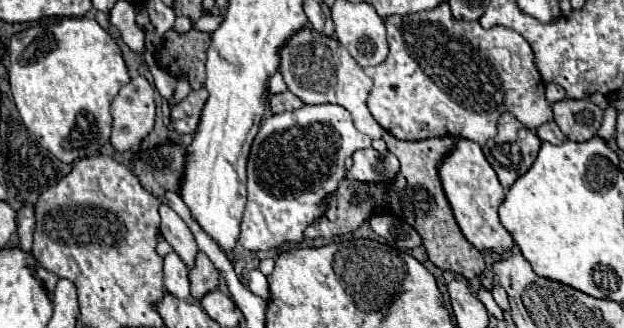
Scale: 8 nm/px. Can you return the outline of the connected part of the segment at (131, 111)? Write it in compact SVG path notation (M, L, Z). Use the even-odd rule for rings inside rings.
M144 77L132 79L112 101L112 145L118 151L138 145L154 127L154 91Z

